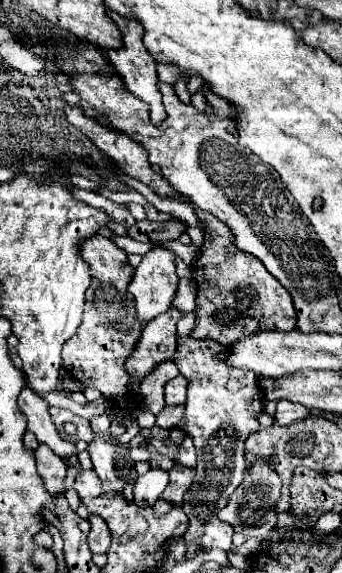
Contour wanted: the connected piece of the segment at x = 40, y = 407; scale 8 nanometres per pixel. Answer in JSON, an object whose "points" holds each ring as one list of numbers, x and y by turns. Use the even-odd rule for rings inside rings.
{"points":[[23,389,19,395,19,409,27,417,27,429,37,437,39,443,47,445,61,459,77,455,77,447,59,437,47,411,49,403,43,397,39,397,37,393,31,393,31,389]]}

